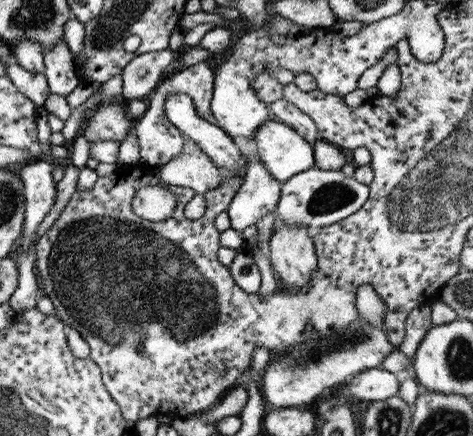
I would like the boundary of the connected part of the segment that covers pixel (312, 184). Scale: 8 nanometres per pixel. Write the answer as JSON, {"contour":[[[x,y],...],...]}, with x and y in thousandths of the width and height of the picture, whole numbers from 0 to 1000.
{"contour":[[[658,383],[617,401],[592,429],[592,450],[577,489],[603,516],[632,516],[658,528],[700,516],[755,484],[778,454],[778,424],[729,406],[721,392],[683,392]]]}

